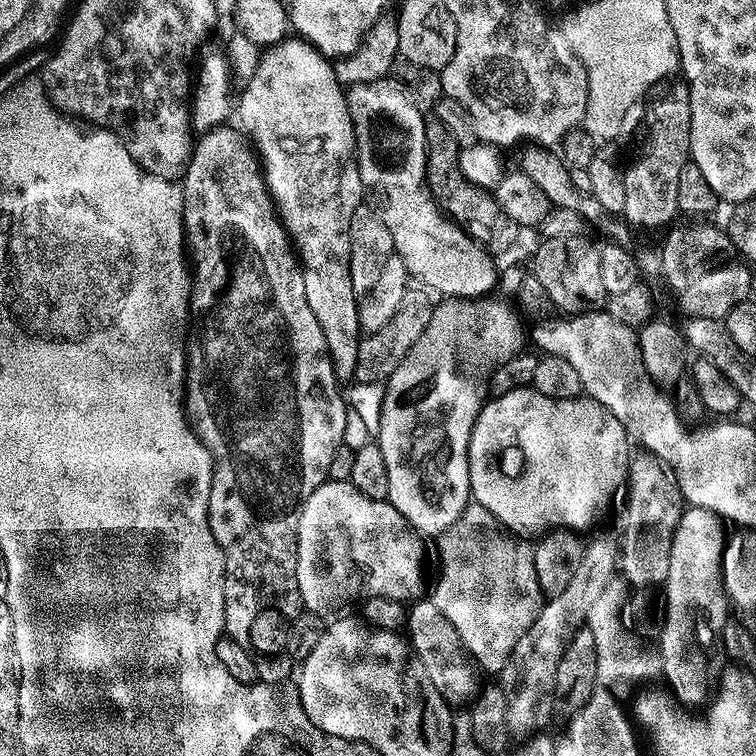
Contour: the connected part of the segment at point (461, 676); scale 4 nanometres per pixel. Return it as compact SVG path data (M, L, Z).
M421 598L407 609L406 639L415 663L417 660L421 670L424 671L423 679L426 681L427 687L431 691L433 688L446 703L465 703L464 705L467 705L477 695L477 669L468 653L465 652L462 642L458 638L458 632L454 630L454 626L450 626L450 622L446 622L446 614L442 614L442 610L438 610L438 606L431 598Z

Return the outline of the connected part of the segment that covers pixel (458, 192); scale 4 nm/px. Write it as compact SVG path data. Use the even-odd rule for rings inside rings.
M435 118L429 119L426 124L428 143L428 191L432 199L451 219L455 220L464 232L477 244L508 248L516 240L517 225L496 204L496 197L489 189L479 188L467 180L460 169L461 147L456 139L442 126L442 122Z

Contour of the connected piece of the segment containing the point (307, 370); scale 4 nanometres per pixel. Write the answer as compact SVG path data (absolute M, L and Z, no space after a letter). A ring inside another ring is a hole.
M221 126L214 128L210 132L205 132L199 137L200 141L195 141L194 147L191 149L188 157L187 165L182 173L182 187L184 190L184 238L186 241L187 251L190 253L190 312L194 317L196 315L196 325L192 328L192 333L188 336L188 344L186 343L186 363L184 366L184 386L182 389L182 412L186 417L187 425L192 429L197 439L202 442L202 446L206 448L212 459L212 485L210 486L210 498L208 499L208 529L212 534L213 539L224 551L225 560L225 575L223 588L223 620L224 632L227 639L238 642L239 645L248 647L250 624L254 622L254 618L266 608L274 608L289 620L296 617L303 611L303 604L301 602L301 594L298 592L297 582L297 526L298 518L300 517L300 508L306 502L306 498L310 498L310 494L314 494L314 490L318 490L318 486L322 486L325 480L328 479L328 471L330 470L330 462L334 458L334 454L345 443L344 431L348 428L348 416L350 420L350 412L346 407L345 397L342 395L341 381L337 380L334 374L334 366L332 359L328 353L326 346L326 337L322 334L322 326L318 326L318 318L314 318L314 310L310 310L310 302L306 302L306 282L304 281L304 269L300 266L300 261L294 251L294 245L287 232L284 231L283 223L278 215L278 209L272 203L272 196L268 193L268 185L264 182L264 173L262 165L258 159L257 153L254 151L253 145L250 143L247 135L239 127Z

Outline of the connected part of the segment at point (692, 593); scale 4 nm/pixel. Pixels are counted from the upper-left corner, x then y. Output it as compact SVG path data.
M688 506L681 511L680 521L670 542L670 570L662 585L664 625L659 625L658 639L660 668L668 679L667 687L671 695L681 705L705 703L709 695L708 656L700 645L700 632L714 631L716 624L712 620L720 620L730 612L724 595L724 577L720 571L726 543L723 526L721 517L710 510Z

